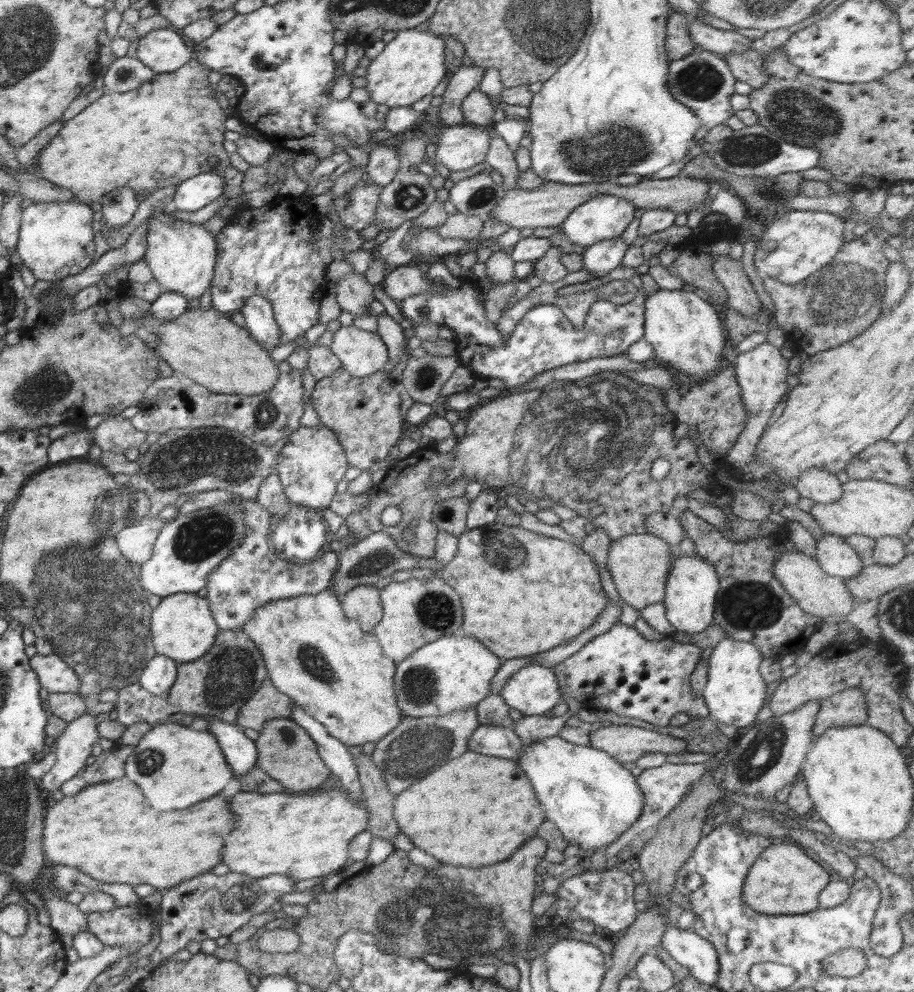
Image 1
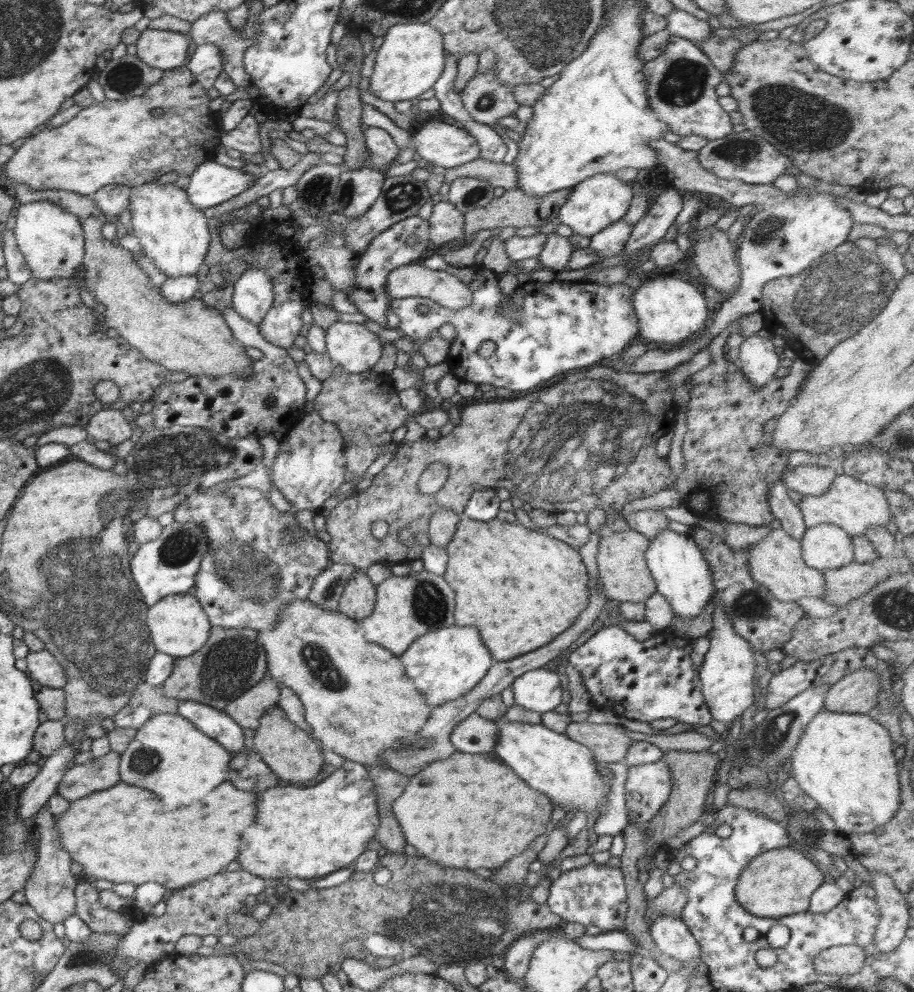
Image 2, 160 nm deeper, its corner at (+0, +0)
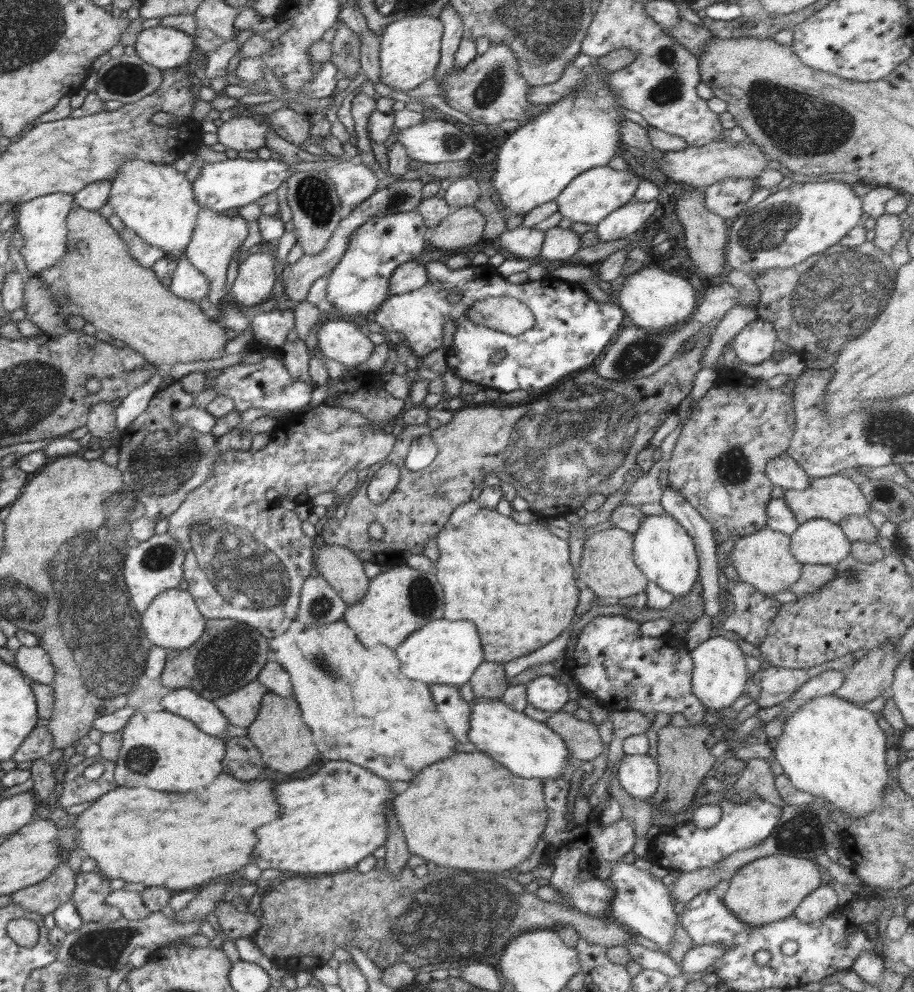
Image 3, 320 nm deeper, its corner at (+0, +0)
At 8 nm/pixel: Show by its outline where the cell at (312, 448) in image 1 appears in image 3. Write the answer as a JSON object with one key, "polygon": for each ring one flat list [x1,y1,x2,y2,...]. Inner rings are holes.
{"polygon":[[321,404,314,407,310,411,304,413,294,413,280,420,276,428,273,430,269,443,258,451,226,451,223,452,213,464,211,475,193,491,190,491,185,501,179,506,176,512,168,518,167,534,171,538,178,540,182,548,186,550,186,560,184,560,184,582,186,582,186,591,194,598,198,610,205,619,234,619,255,628,267,639,281,635,288,630,291,622,296,619,299,611,299,602,304,580,315,574,316,562,314,559,314,551,316,550,318,539,308,538,302,531,302,522,294,512,292,507,280,506,271,507,266,500,267,490,278,490,281,498,288,498,288,502,293,506,308,503,317,494,322,492,333,492,340,482,340,479,347,473,357,468,362,470,370,465,377,464,392,452,396,437,390,433,385,433,380,426,371,423,366,417,359,415,358,412,351,411,342,407,331,407]]}

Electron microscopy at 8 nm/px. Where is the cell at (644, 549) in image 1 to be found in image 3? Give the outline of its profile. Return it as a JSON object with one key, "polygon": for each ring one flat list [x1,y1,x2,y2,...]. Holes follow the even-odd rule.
{"polygon":[[618,528,602,530,592,534,583,544,580,567,575,570,578,583,584,583,596,597,610,597,623,600,646,592,648,578,636,567,634,552,634,534]]}

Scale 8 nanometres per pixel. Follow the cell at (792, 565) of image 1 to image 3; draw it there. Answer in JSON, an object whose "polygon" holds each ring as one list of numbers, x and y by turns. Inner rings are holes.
{"polygon":[[764,527,756,533,744,535,736,540,730,552,730,559,732,559,732,567,738,573,739,580,754,586,768,597,790,590,790,586,800,580,801,571,804,568,790,553,790,544,792,544,790,535,775,532,769,527]]}

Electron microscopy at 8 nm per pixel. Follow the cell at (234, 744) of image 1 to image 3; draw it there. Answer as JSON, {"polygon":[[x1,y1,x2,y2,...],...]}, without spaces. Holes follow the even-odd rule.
{"polygon":[[182,687,168,691,161,698,161,705,165,711,191,720,200,730,213,737,220,737,226,741,228,719,222,711,211,701,202,698,197,692]]}

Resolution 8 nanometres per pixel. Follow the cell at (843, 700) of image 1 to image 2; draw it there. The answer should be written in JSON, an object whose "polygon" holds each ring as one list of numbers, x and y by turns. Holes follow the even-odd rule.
{"polygon":[[858,668,829,687,823,708,828,712,868,715,878,704,880,691,879,674,870,668]]}

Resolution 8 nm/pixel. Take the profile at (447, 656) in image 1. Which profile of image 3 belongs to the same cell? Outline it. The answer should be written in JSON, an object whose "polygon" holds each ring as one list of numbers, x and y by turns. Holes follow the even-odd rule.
{"polygon":[[447,618,423,624,411,632,394,651,401,671,412,680,421,680,428,686,452,685,459,690,469,682,475,668,486,662,476,628,477,626,469,620,451,621]]}

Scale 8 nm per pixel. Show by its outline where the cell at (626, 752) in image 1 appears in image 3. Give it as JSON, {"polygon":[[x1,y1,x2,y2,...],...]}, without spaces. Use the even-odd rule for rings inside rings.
{"polygon":[[560,710,552,713,545,723,564,739,569,754,578,760,588,762,604,750,599,727,592,721,578,720,573,713]]}

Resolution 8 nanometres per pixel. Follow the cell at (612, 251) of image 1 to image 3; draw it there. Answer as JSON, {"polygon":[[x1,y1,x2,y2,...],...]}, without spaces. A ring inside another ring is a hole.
{"polygon":[[658,199,650,202,629,200,603,218,594,226,594,230,601,240,606,242,630,237,644,227,644,222,654,214,656,208,658,208]]}

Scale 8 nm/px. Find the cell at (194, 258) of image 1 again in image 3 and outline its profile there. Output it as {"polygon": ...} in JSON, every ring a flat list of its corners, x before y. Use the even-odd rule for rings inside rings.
{"polygon":[[132,159,119,164,118,176,111,182,98,180,73,194,73,202,86,210,97,211,104,204,112,206,125,226,148,244,161,248,165,256,180,260,196,228,197,214,202,208,193,194,192,182,171,164,149,163]]}

